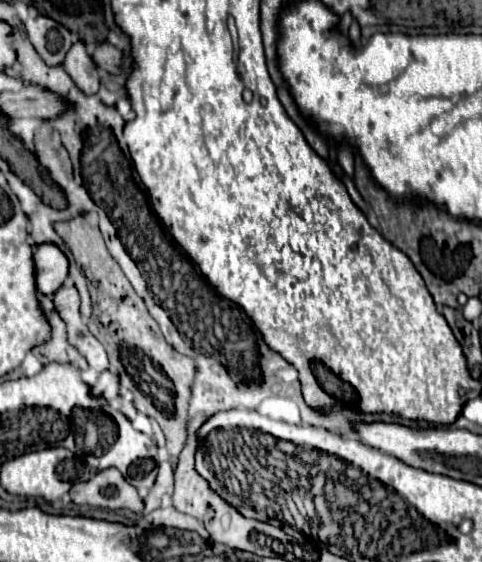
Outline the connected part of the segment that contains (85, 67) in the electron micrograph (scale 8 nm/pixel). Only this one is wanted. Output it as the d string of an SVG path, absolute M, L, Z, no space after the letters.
M77 40L71 46L71 50L65 56L63 66L85 94L95 94L99 90L99 68L95 66L91 54L87 52L81 40Z

